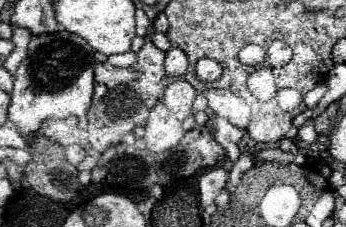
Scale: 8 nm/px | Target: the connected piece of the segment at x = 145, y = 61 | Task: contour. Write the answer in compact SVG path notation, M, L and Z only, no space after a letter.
M146 41L144 47L138 51L136 63L130 67L114 67L110 63L96 65L96 91L92 107L86 115L88 125L84 129L78 127L76 117L68 119L52 119L52 141L60 143L62 147L80 145L88 155L98 157L106 147L118 143L118 139L132 131L136 125L144 125L148 119L148 111L160 101L162 91L166 87L166 73L164 73L164 51L158 49L152 41Z

